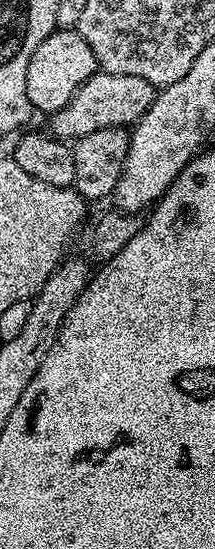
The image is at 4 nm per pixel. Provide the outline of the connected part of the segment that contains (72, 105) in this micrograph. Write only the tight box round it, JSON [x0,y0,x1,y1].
[50,70,157,141]

